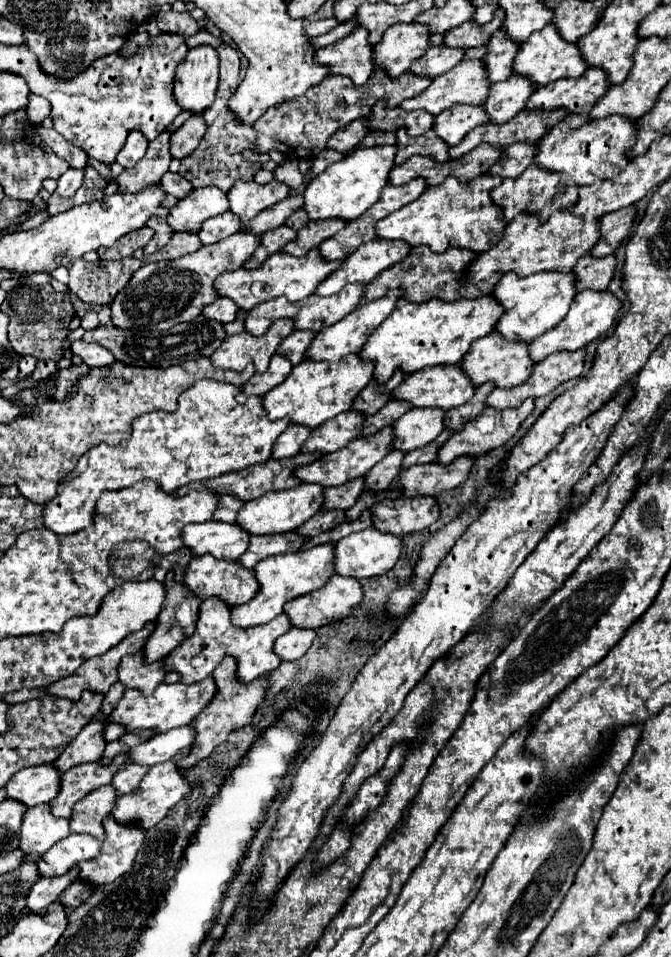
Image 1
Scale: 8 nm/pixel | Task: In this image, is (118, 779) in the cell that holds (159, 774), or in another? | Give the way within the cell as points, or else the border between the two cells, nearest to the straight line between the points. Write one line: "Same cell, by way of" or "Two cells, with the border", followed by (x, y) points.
Two cells, with the border (118, 796), (124, 796), (129, 792), (134, 792), (138, 788), (138, 785), (141, 783), (143, 776), (145, 776), (145, 774), (149, 772), (150, 767)

